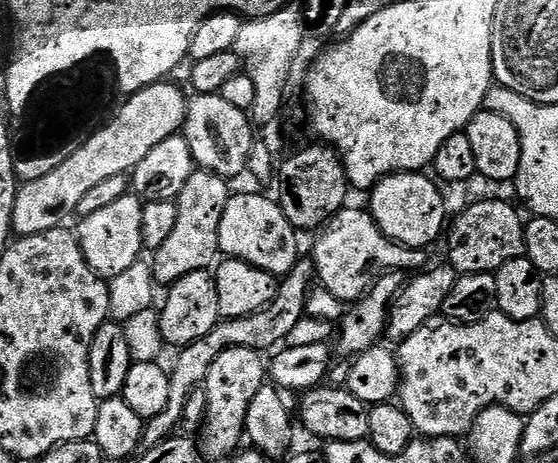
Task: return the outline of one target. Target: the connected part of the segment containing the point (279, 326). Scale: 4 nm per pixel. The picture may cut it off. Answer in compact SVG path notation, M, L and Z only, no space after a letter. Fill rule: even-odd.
M299 261L279 282L276 297L267 307L243 319L228 319L219 322L218 326L212 329L212 333L208 333L200 341L192 341L192 345L181 348L177 352L178 360L170 371L168 405L164 405L164 413L156 413L156 417L145 420L142 428L142 447L155 447L175 434L178 422L184 413L184 405L188 405L188 397L192 397L197 387L205 384L208 369L212 369L212 361L216 361L216 357L220 357L224 349L247 347L259 353L266 353L269 347L277 348L285 344L288 333L292 333L292 328L296 326L296 321L300 321L306 315L306 302L315 279L316 270L313 262Z

